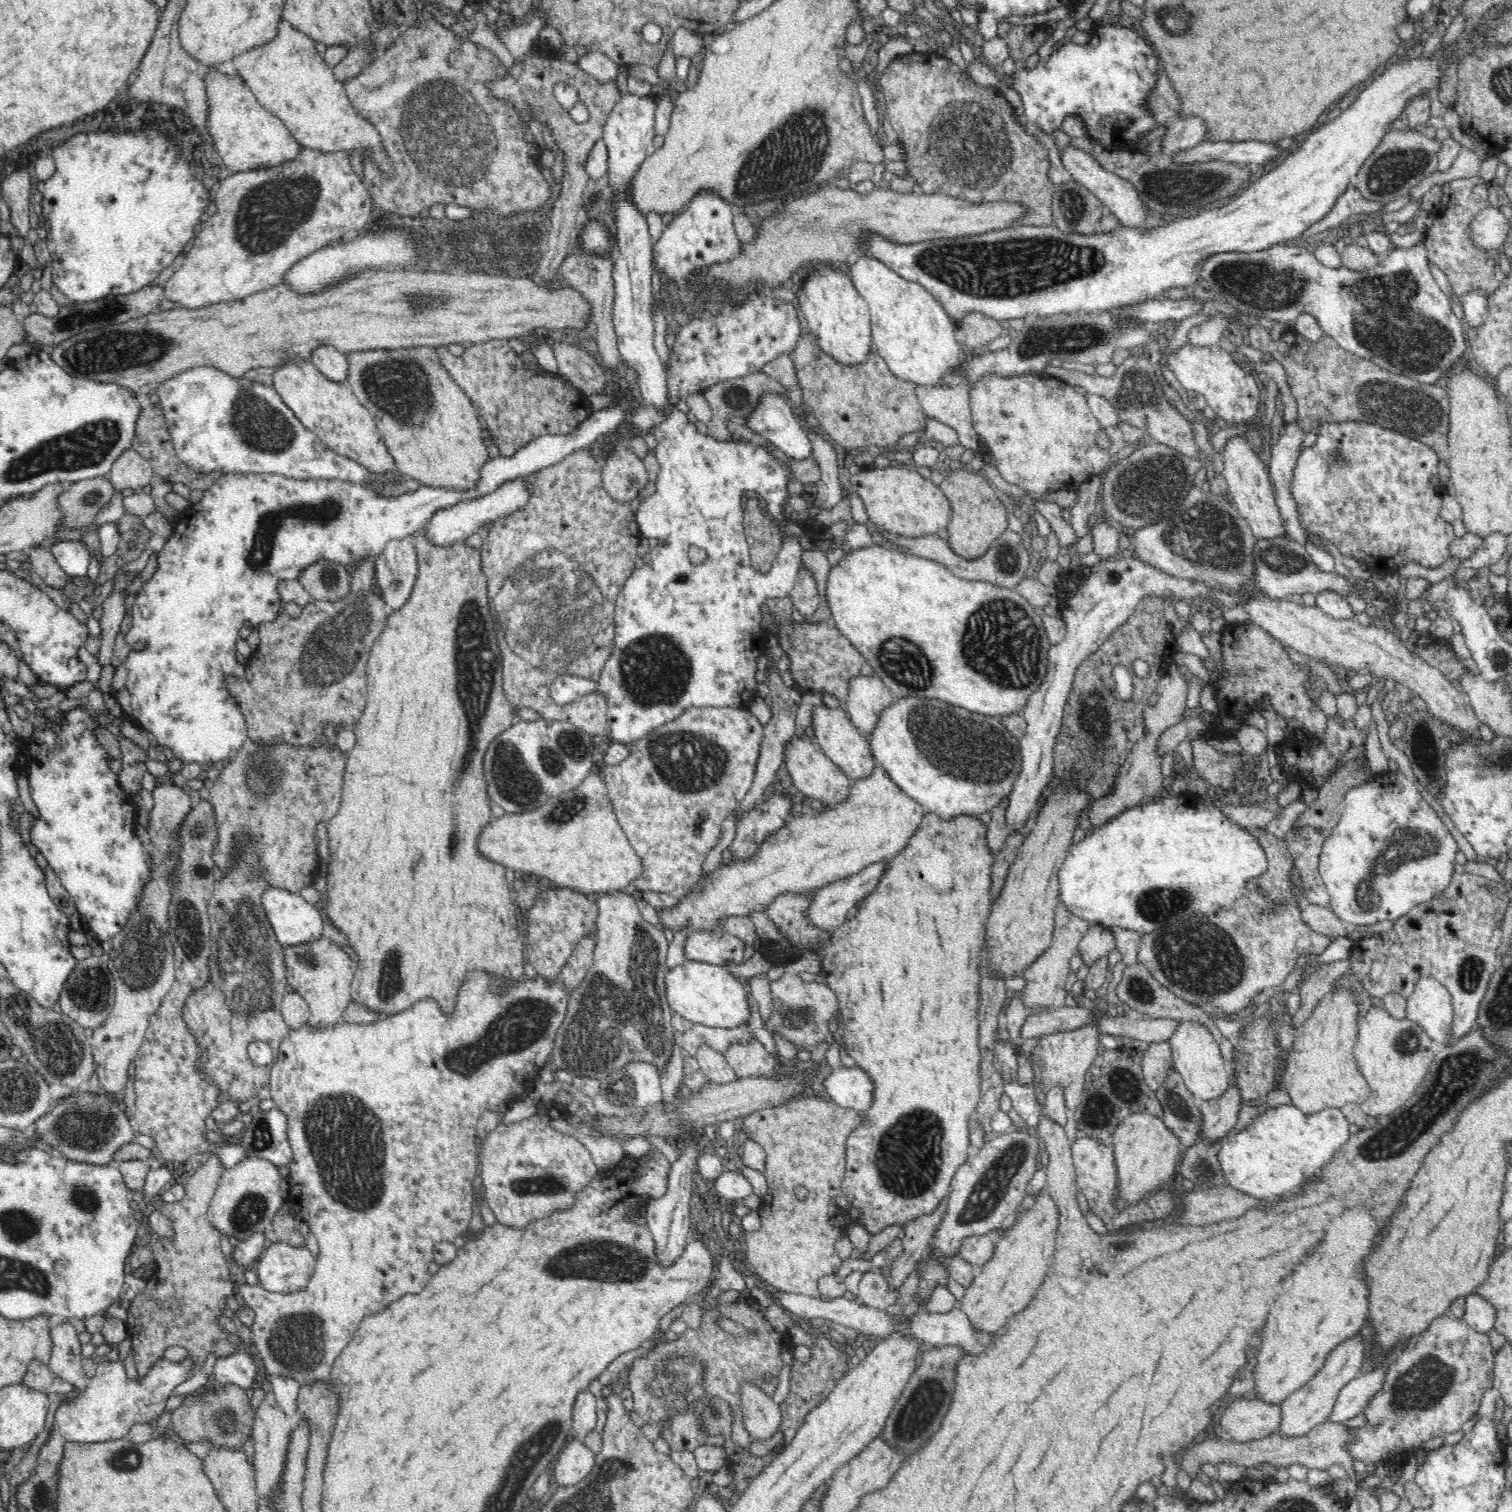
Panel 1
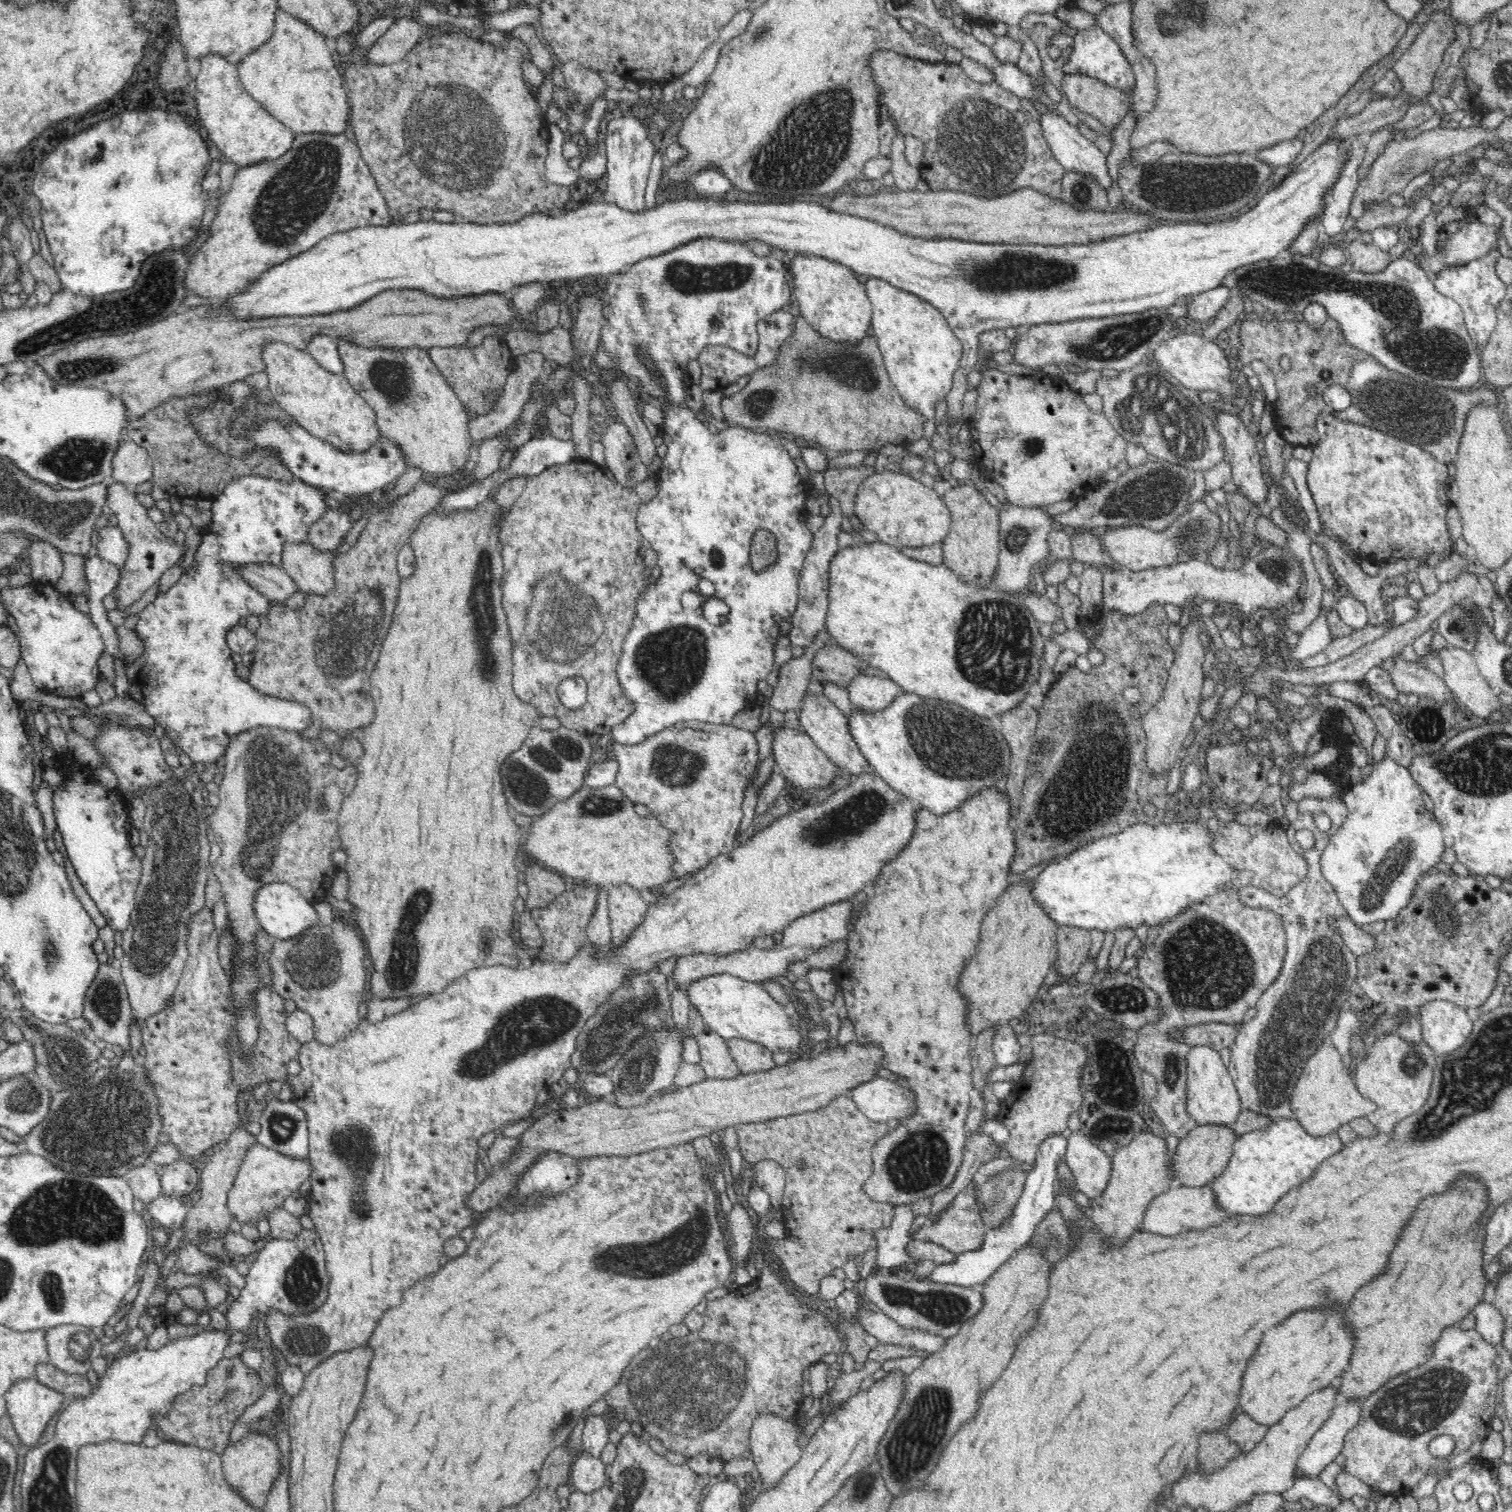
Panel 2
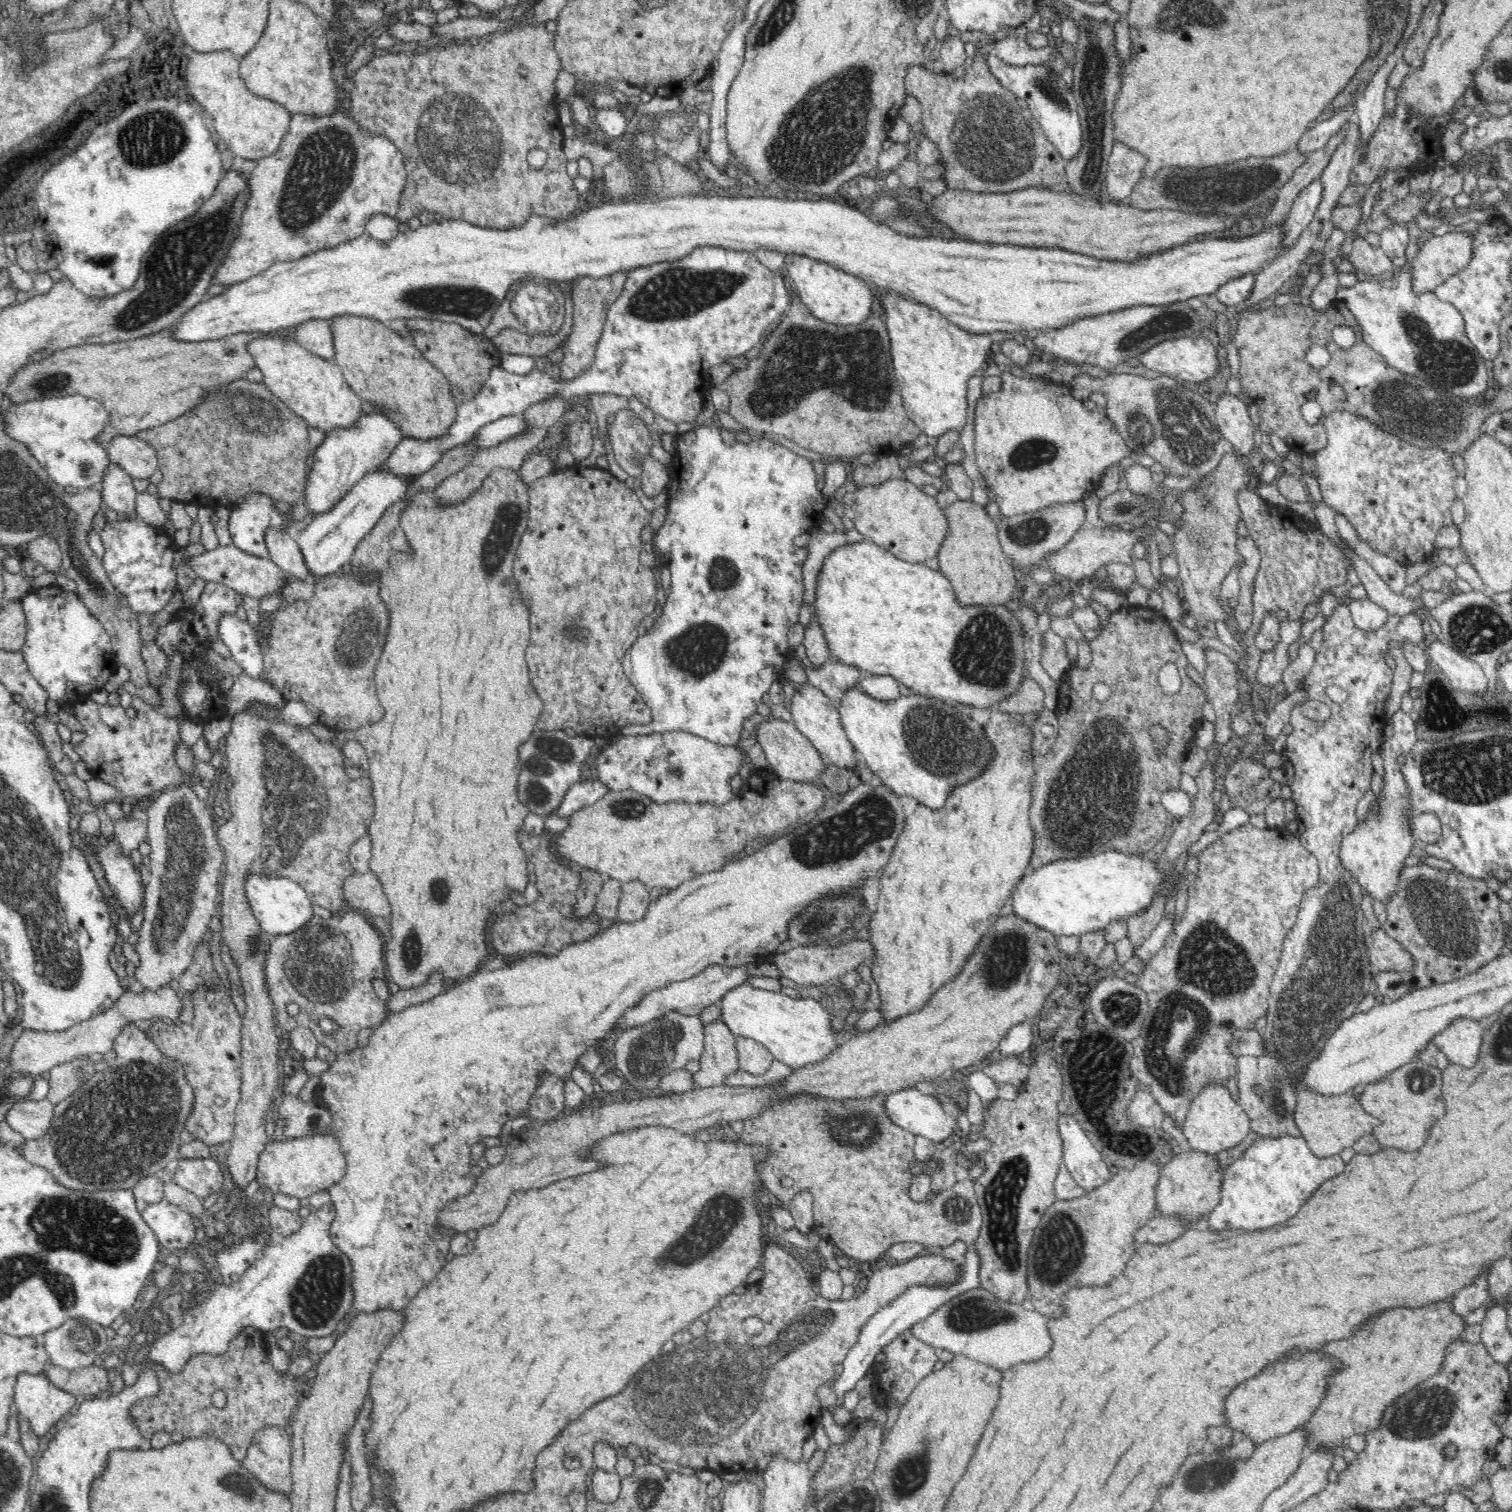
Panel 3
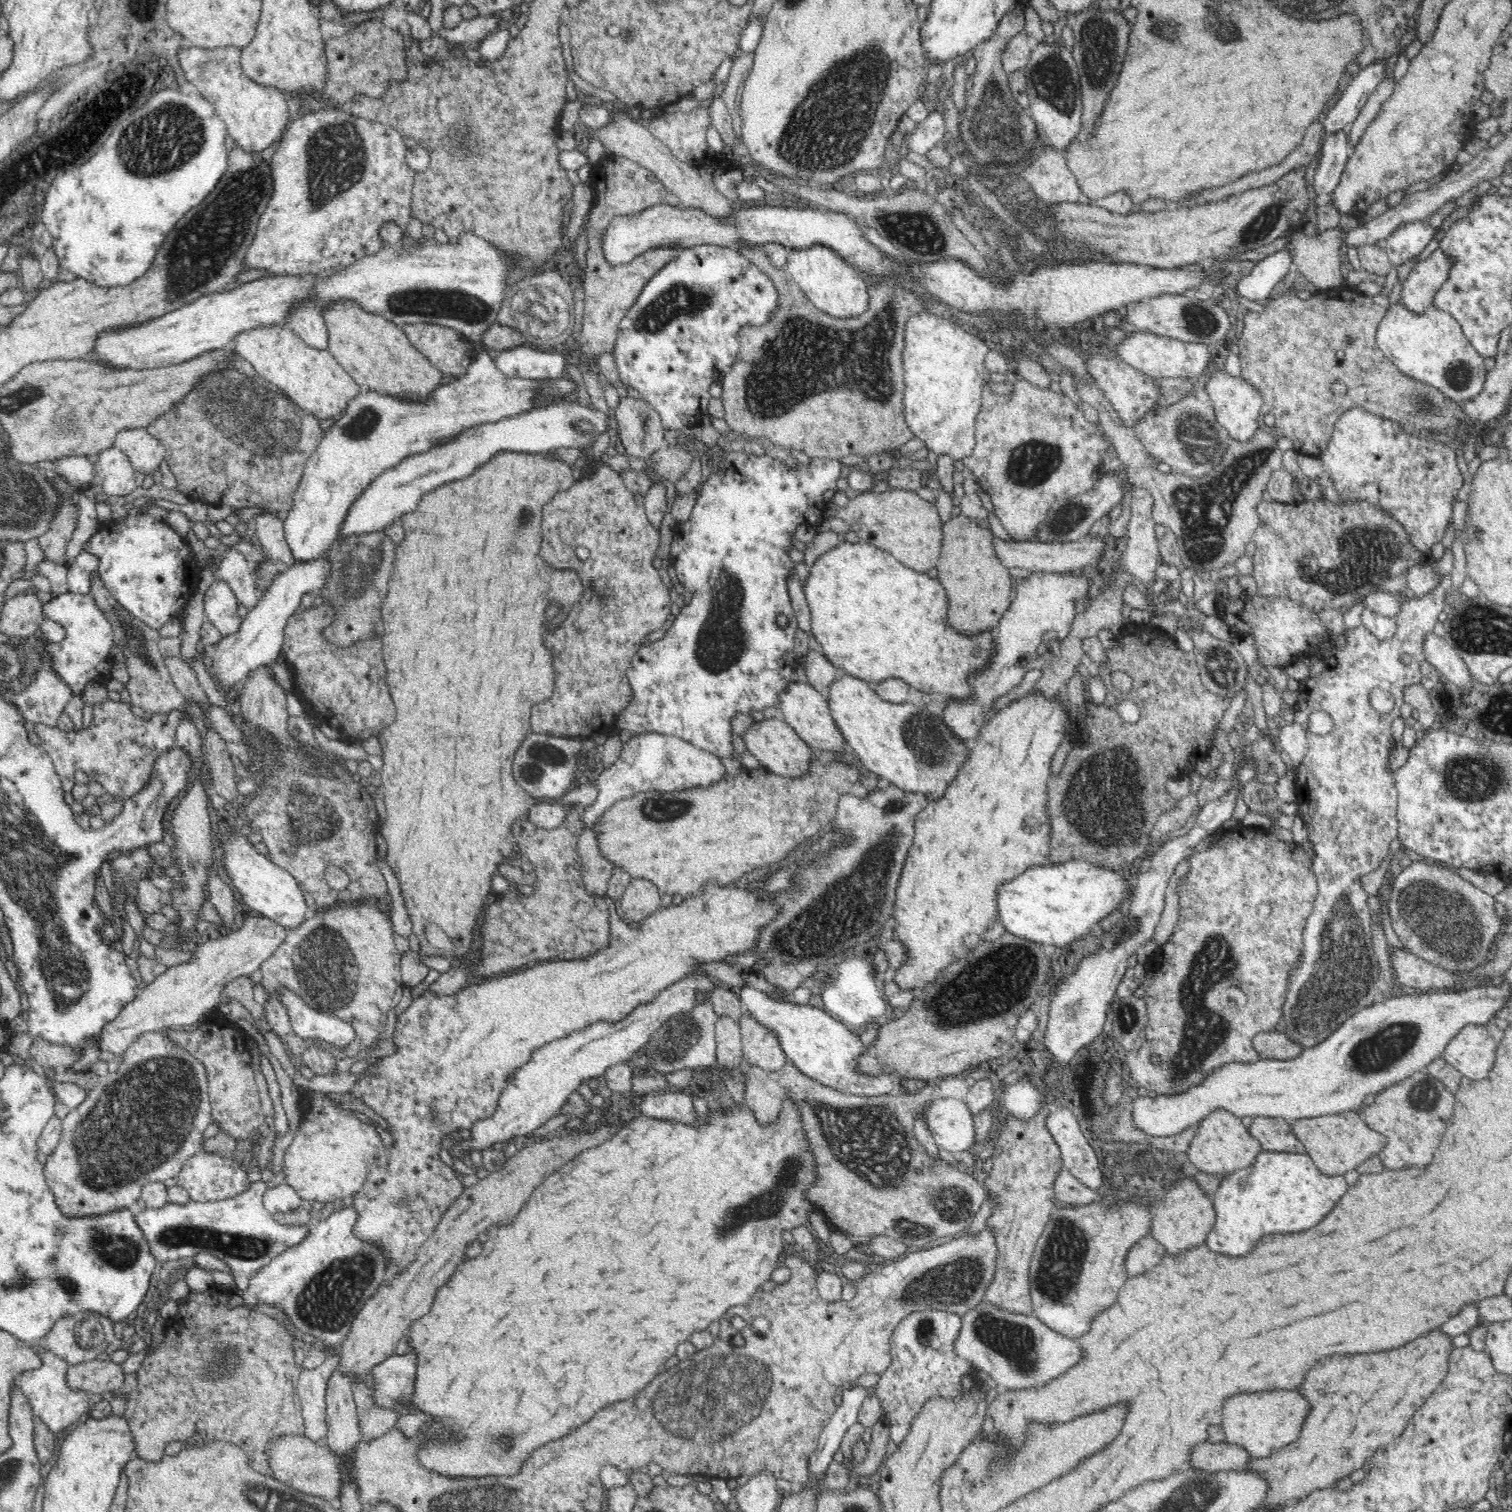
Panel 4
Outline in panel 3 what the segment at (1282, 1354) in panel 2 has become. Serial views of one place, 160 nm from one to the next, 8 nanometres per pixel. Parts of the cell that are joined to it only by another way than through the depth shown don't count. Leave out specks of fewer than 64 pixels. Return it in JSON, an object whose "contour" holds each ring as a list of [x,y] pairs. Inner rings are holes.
{"contour":[[[1320,1352],[1296,1354],[1288,1362],[1268,1366],[1262,1374],[1244,1382],[1226,1398],[1227,1425],[1234,1431],[1242,1432],[1256,1445],[1282,1434],[1290,1434],[1310,1421],[1321,1406],[1326,1396],[1326,1378],[1336,1366],[1336,1360],[1330,1360]]]}

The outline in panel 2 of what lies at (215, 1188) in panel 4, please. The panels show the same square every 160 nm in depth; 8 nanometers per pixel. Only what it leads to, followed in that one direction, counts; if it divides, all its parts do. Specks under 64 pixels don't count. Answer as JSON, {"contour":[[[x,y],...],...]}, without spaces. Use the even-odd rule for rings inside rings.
{"contour":[[[178,1159],[165,1166],[160,1178],[160,1192],[164,1196],[190,1194],[198,1187],[199,1169],[191,1165],[191,1161]]]}

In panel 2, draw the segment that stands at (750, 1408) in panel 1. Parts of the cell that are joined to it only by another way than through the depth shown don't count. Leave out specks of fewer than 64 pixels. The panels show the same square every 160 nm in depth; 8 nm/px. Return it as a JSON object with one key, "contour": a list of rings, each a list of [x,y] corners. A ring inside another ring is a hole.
{"contour":[[[761,1413],[752,1420],[748,1438],[754,1463],[760,1473],[760,1481],[762,1481],[759,1486],[770,1488],[770,1486],[780,1483],[791,1467],[799,1462],[798,1458],[800,1458],[802,1449],[798,1445],[798,1431],[792,1422],[794,1421],[770,1413]]]}

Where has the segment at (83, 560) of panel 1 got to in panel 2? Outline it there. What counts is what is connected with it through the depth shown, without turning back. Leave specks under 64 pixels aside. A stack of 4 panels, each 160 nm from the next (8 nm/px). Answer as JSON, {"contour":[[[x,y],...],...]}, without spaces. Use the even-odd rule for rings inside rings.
{"contour":[[[107,525],[99,530],[94,555],[116,565],[118,569],[124,566],[124,562],[128,560],[128,541],[118,525]]]}

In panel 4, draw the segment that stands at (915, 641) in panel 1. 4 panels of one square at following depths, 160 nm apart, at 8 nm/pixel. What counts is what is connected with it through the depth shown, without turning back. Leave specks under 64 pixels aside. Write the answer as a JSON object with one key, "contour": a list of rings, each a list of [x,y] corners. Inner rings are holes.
{"contour":[[[864,541],[840,542],[821,555],[810,568],[803,591],[811,614],[810,631],[824,648],[822,653],[840,674],[852,675],[871,684],[886,678],[902,678],[912,690],[966,700],[972,692],[966,680],[968,674],[982,668],[992,654],[994,632],[968,638],[948,624],[948,598],[937,578],[904,566],[890,553]]]}

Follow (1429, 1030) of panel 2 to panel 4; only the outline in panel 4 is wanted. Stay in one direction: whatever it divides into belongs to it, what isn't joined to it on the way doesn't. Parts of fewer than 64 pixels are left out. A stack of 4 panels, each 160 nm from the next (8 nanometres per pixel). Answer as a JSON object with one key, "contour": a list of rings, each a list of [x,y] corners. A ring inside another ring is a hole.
{"contour":[[[1466,1025],[1446,1044],[1443,1057],[1463,1074],[1464,1079],[1482,1080],[1494,1068],[1496,1046],[1497,1042],[1485,1025]]]}

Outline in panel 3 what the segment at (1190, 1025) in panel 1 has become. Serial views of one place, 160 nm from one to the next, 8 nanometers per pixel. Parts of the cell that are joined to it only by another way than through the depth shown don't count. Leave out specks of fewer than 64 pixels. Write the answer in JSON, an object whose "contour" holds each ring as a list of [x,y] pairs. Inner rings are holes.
{"contour":[[[1217,1082],[1203,1087],[1198,1092],[1198,1096],[1190,1102],[1182,1129],[1193,1150],[1207,1152],[1214,1156],[1219,1152],[1238,1146],[1251,1132],[1249,1118],[1244,1109],[1232,1099],[1224,1084],[1217,1084]]]}

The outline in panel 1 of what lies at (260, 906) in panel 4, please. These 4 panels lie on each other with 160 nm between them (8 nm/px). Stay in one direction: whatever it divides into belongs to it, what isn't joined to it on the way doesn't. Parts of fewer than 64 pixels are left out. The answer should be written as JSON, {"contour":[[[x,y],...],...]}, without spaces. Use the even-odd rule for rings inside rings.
{"contour":[[[270,887],[262,894],[261,901],[264,913],[277,936],[277,941],[283,948],[312,942],[322,936],[324,925],[316,904],[307,902],[300,894],[282,888]]]}

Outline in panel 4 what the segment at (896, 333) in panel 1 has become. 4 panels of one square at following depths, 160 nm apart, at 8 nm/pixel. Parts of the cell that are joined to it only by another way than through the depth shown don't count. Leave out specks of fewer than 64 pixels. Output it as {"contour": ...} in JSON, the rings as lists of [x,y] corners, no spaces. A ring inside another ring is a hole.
{"contour":[[[914,314],[908,318],[906,322],[906,348],[904,348],[904,380],[906,380],[906,392],[904,392],[904,414],[907,425],[910,427],[910,431],[914,433],[915,438],[920,438],[928,450],[932,450],[934,454],[946,454],[954,460],[963,460],[964,457],[972,455],[975,448],[975,422],[977,415],[979,414],[982,405],[983,388],[987,382],[987,368],[985,367],[984,360],[986,360],[986,354],[991,350],[991,346],[986,345],[982,340],[982,336],[975,336],[965,331],[962,324],[956,324],[952,321],[938,317],[934,314]]]}

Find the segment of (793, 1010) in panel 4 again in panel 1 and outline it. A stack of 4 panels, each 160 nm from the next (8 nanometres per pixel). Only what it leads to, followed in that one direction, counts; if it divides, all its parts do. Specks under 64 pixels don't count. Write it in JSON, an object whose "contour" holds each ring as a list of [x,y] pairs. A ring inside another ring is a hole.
{"contour":[[[685,960],[681,965],[675,966],[671,971],[666,968],[666,1002],[676,1016],[684,1017],[693,1023],[711,1026],[712,1028],[734,1028],[742,1022],[750,1022],[750,1007],[747,995],[750,993],[745,981],[726,971],[724,967],[697,960]]]}

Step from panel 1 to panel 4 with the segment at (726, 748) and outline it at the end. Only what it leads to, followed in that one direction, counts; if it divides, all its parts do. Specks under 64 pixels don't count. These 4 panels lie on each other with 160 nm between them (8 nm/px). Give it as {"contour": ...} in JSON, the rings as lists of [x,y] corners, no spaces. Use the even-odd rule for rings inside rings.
{"contour":[[[651,732],[624,737],[618,760],[608,768],[602,767],[598,780],[594,782],[598,787],[598,798],[592,806],[584,808],[584,828],[592,827],[598,816],[602,816],[615,802],[630,798],[636,793],[676,792],[692,787],[707,787],[726,775],[720,757],[674,735]]]}

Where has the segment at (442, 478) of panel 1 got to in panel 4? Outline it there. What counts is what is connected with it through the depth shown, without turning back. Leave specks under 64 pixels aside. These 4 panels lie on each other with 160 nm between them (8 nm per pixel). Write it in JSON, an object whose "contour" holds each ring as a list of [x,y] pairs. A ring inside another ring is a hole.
{"contour":[[[350,299],[332,301],[322,313],[329,334],[327,349],[361,390],[388,394],[410,402],[426,402],[440,385],[443,372],[414,347],[403,327],[382,315],[366,312]]]}

